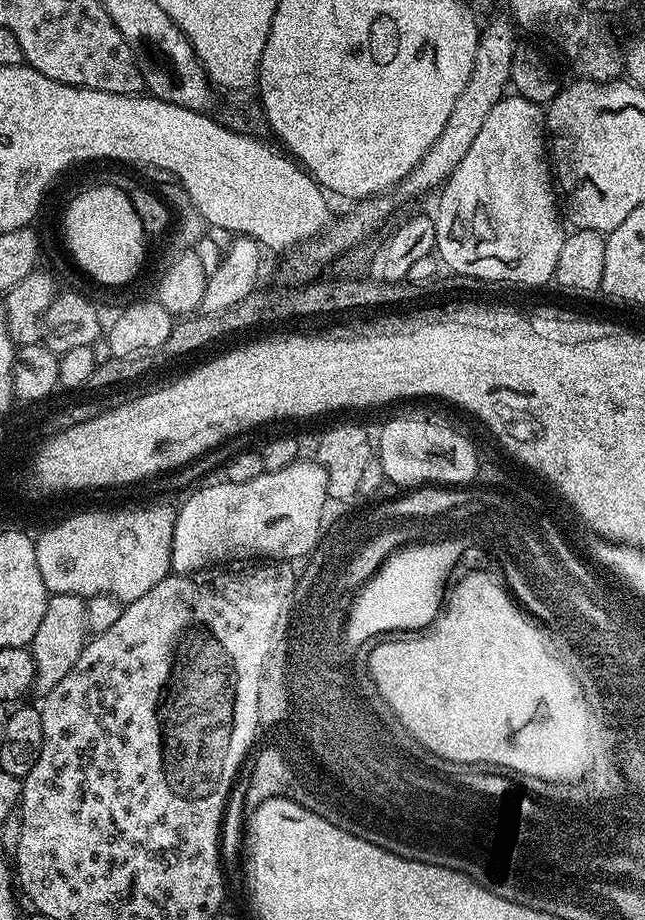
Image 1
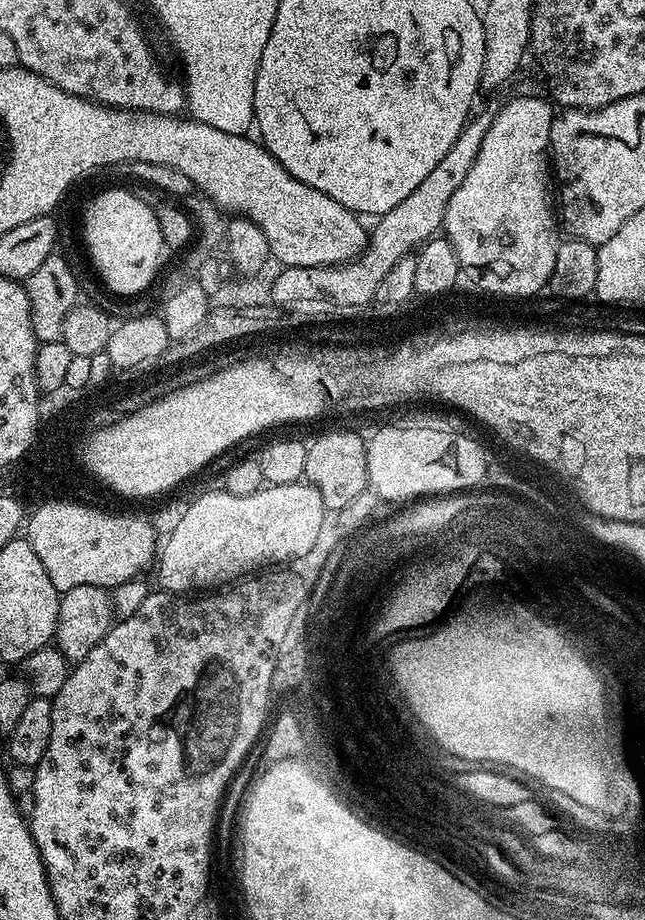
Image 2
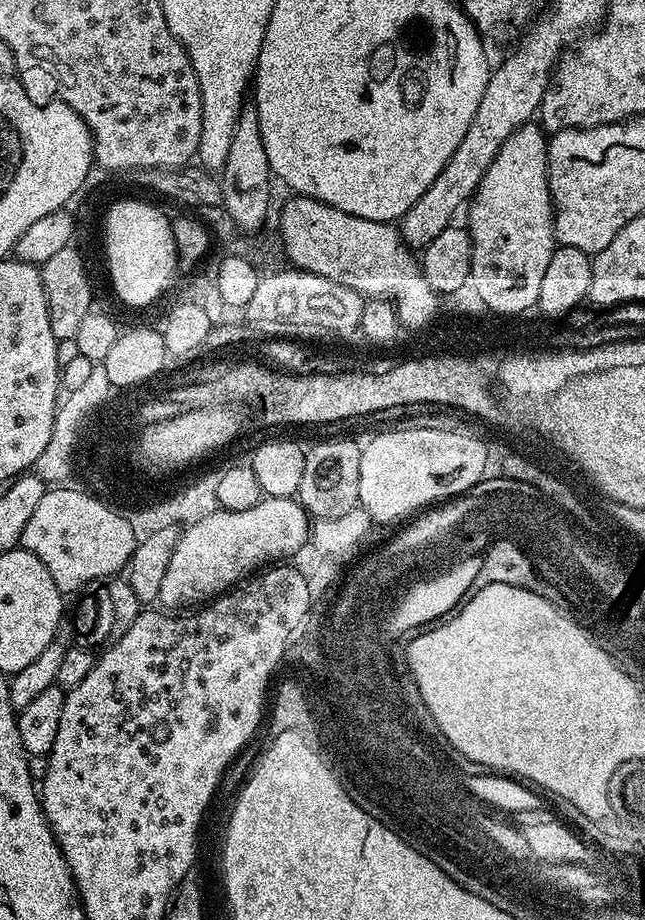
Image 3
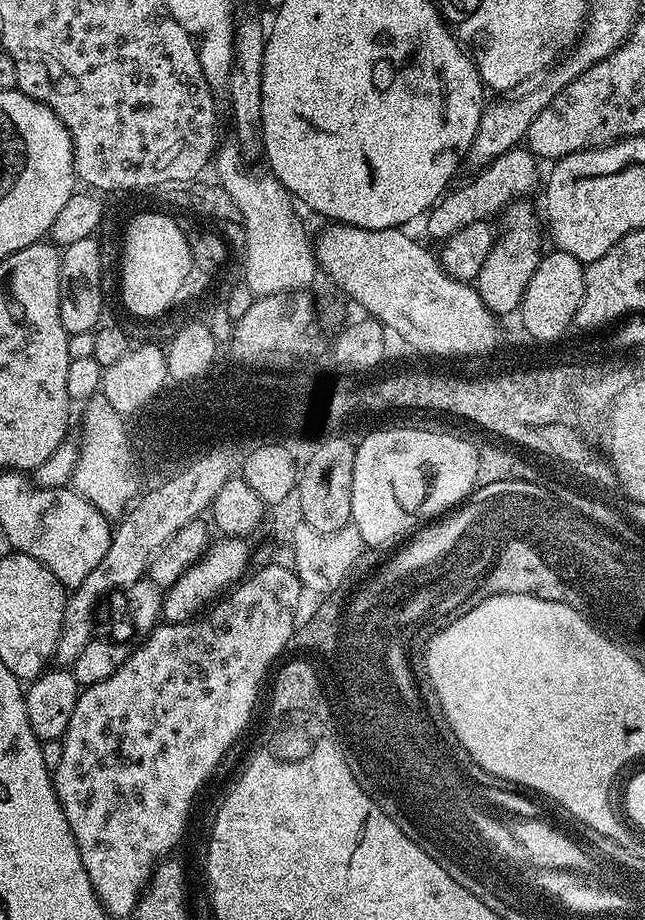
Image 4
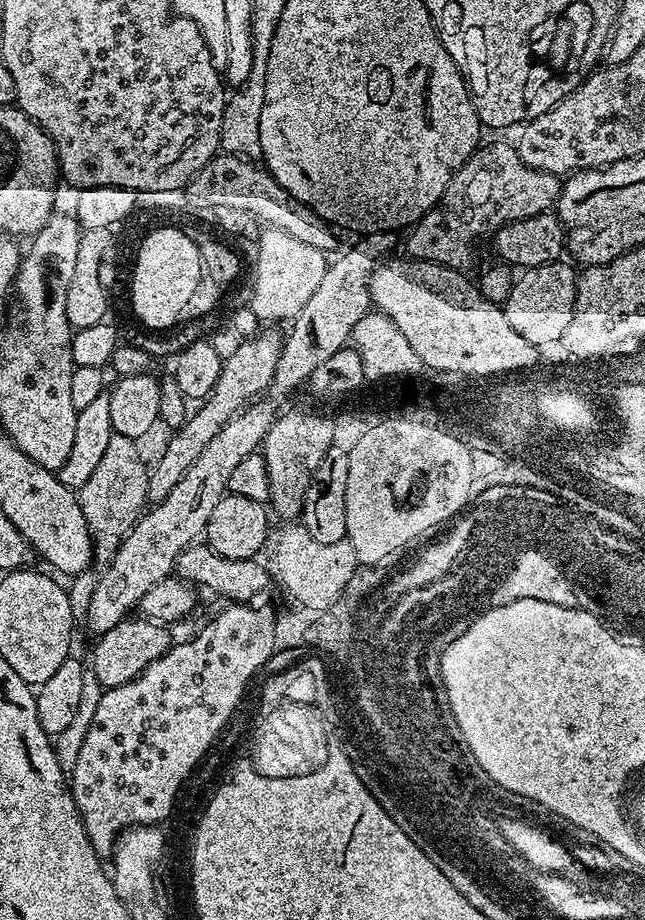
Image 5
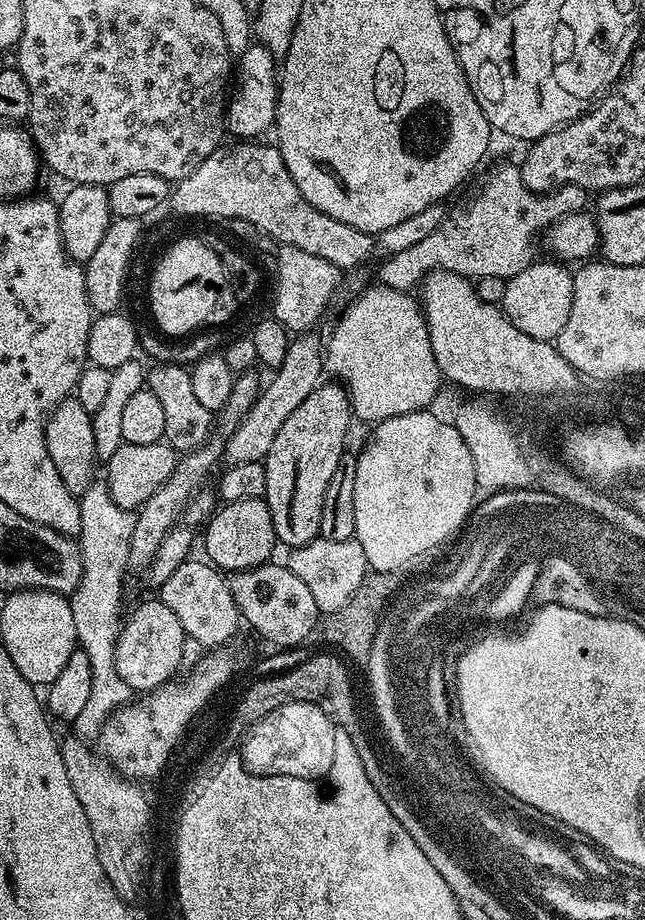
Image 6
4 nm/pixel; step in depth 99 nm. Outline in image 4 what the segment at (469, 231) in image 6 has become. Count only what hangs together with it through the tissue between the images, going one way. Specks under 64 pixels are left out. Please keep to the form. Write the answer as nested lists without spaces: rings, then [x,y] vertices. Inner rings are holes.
[[[524,146],[511,148],[510,151],[494,158],[494,162],[490,162],[473,175],[476,176],[473,180],[466,181],[461,188],[453,187],[432,205],[426,216],[429,234],[439,242],[445,242],[468,223],[487,221],[496,215],[499,217],[513,201],[528,198],[536,187],[536,191],[541,187],[542,172],[540,176],[539,166],[541,167],[537,157]]]

